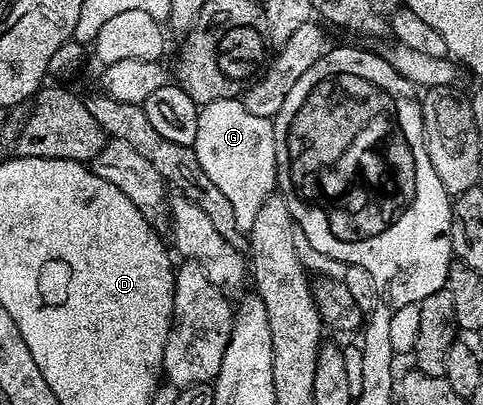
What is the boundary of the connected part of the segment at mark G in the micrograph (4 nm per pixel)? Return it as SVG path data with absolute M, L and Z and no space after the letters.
M220 98L200 108L198 132L192 145L200 167L235 209L238 230L247 233L277 180L273 122L248 113L242 100Z

